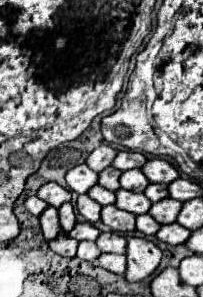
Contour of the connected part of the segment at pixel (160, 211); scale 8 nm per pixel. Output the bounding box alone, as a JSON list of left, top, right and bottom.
[149,199,183,225]

